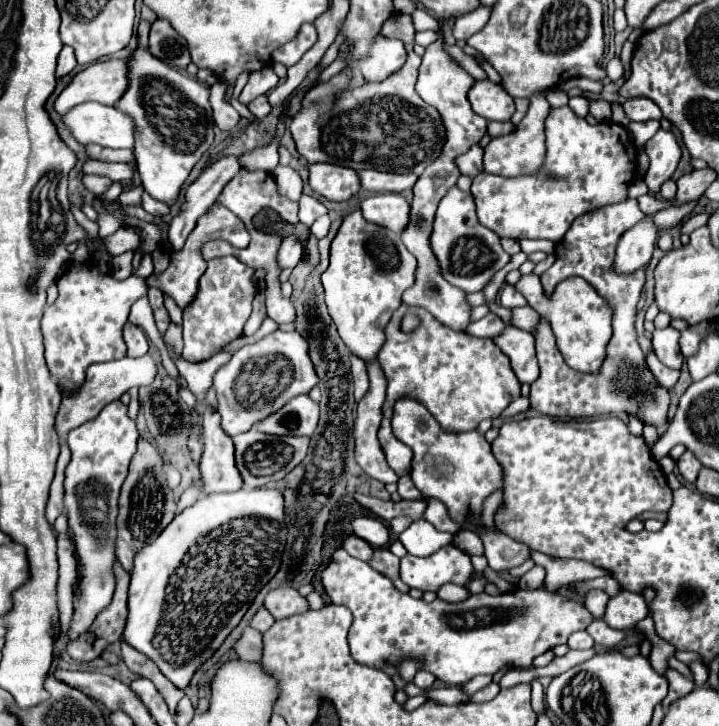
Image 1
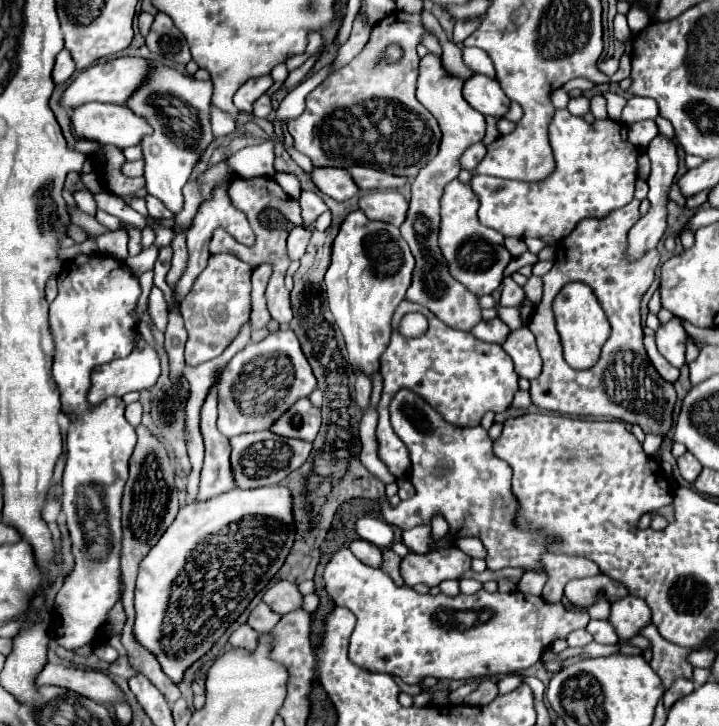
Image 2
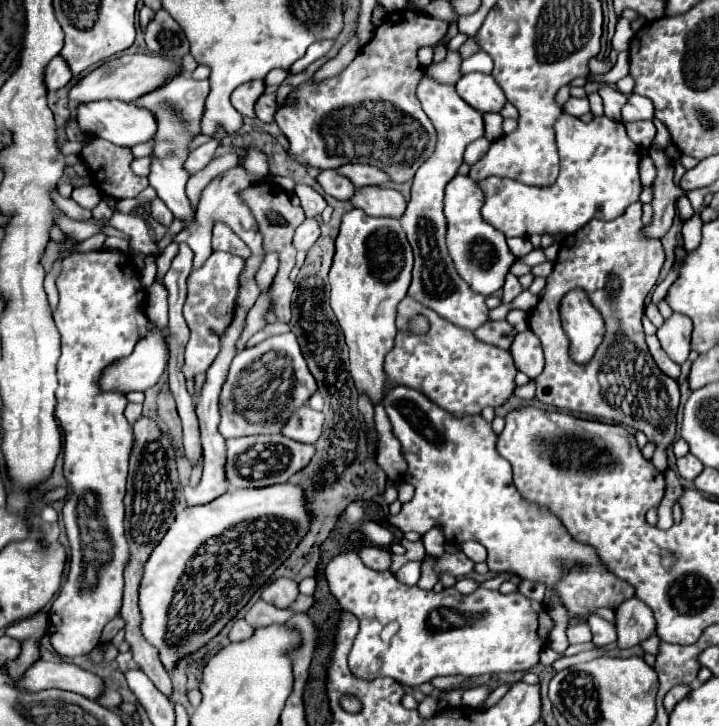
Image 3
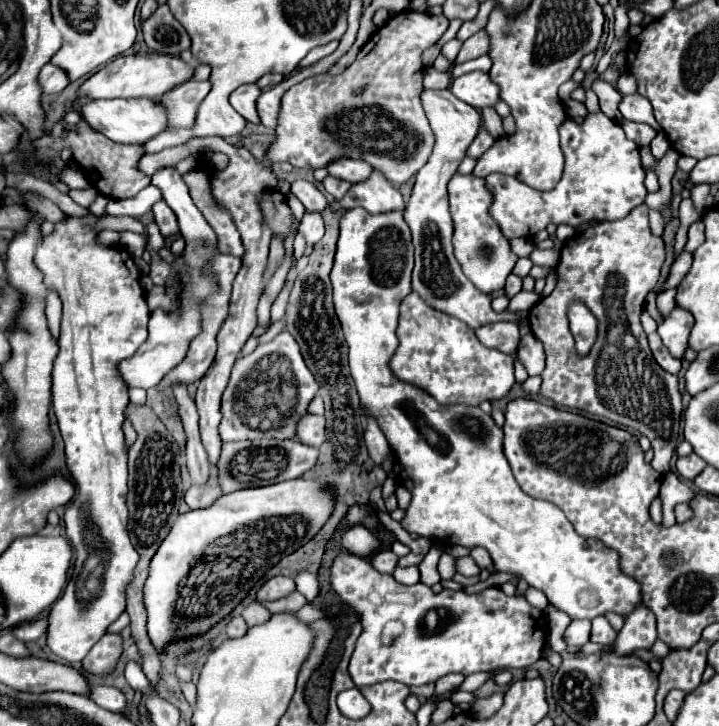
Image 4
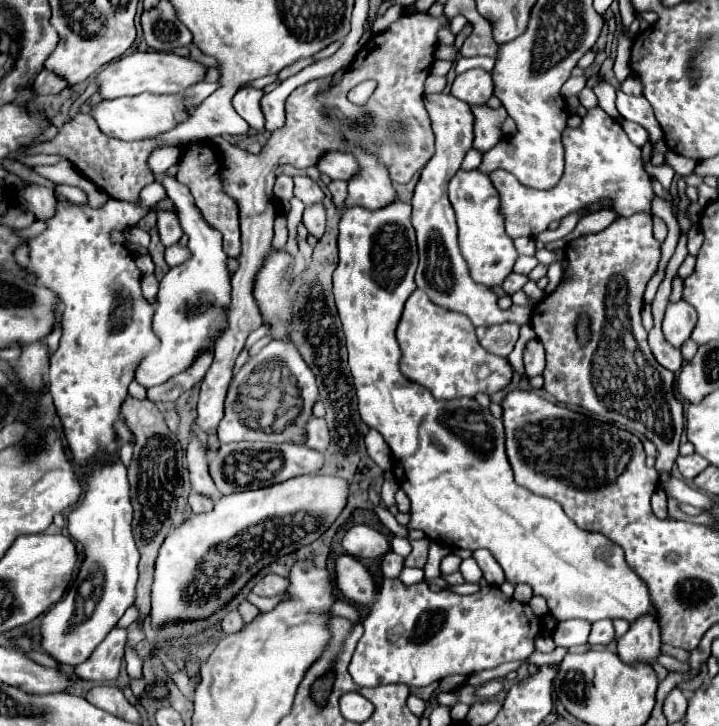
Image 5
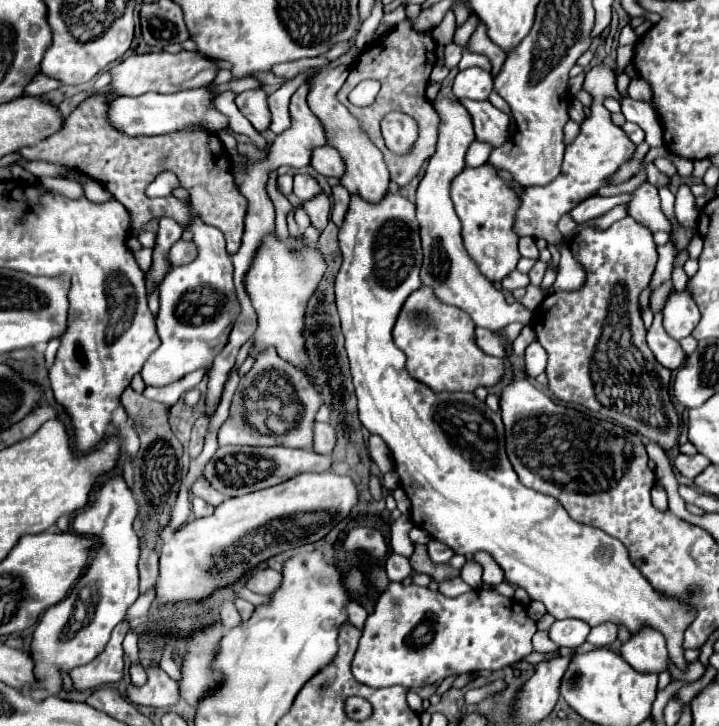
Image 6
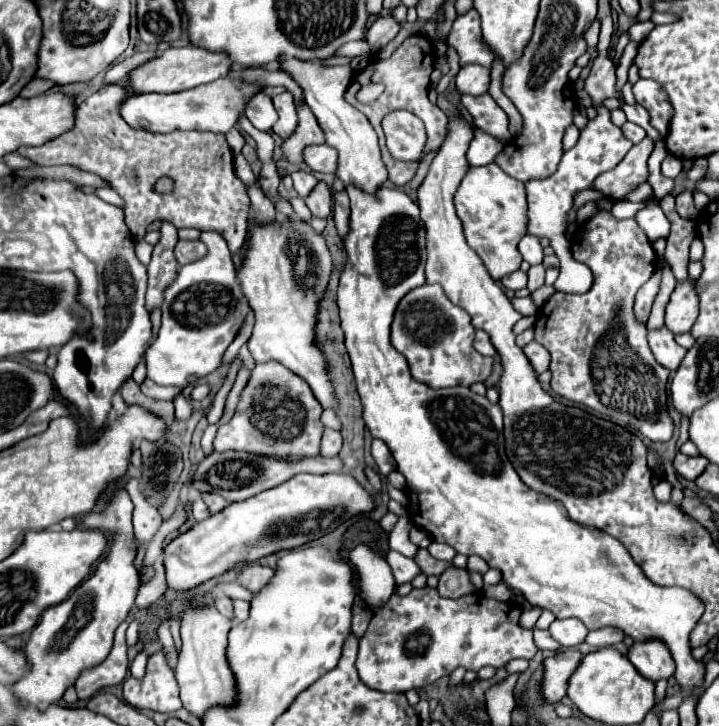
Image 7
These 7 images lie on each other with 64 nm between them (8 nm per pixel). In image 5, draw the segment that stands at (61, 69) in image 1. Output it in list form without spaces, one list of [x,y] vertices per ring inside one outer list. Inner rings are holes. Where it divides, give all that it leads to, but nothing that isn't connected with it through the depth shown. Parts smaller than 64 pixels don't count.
[[[42,70],[38,76],[36,76],[36,84],[34,84],[34,92],[40,96],[40,94],[58,94],[58,92],[62,92],[64,88],[68,86],[68,82],[62,78],[62,76],[58,76],[58,74],[54,74],[52,70]]]

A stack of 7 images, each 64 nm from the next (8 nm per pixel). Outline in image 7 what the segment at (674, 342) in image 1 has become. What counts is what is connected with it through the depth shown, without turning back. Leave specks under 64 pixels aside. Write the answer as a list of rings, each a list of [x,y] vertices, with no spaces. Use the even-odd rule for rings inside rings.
[[[694,280],[676,284],[676,290],[670,296],[666,306],[664,326],[674,334],[686,334],[692,330],[698,318],[698,296],[694,290]]]

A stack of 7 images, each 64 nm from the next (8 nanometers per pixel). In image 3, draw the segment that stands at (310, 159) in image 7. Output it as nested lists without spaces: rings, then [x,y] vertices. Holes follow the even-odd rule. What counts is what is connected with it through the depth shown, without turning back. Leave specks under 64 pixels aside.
[[[346,164],[346,166],[338,168],[338,172],[346,178],[350,178],[356,188],[384,186],[390,182],[390,178],[386,178],[386,174],[382,170],[368,166],[368,164]]]

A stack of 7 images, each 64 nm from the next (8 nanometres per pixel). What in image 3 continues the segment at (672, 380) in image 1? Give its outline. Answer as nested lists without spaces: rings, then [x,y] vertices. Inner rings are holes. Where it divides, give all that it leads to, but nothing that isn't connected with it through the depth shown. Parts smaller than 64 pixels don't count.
[[[646,336],[646,344],[648,344],[648,348],[650,348],[650,354],[652,354],[656,366],[658,366],[666,376],[670,376],[670,378],[676,380],[676,378],[680,376],[680,366],[674,364],[674,362],[664,354],[664,350],[660,348],[658,338],[656,338],[656,336]]]

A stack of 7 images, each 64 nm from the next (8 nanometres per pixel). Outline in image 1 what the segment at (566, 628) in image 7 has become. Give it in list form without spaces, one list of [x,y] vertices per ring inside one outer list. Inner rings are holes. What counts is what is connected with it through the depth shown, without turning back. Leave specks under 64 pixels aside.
[[[574,632],[570,638],[568,638],[568,646],[572,650],[588,650],[594,646],[594,640],[590,638],[588,632]]]

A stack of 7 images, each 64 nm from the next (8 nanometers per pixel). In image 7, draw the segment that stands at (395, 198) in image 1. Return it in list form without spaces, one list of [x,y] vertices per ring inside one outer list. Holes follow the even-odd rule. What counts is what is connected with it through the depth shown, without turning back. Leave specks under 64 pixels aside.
[[[292,56],[280,58],[282,70],[286,70],[304,90],[304,100],[314,112],[316,120],[320,122],[320,128],[324,130],[326,144],[338,150],[338,178],[344,182],[344,186],[358,186],[360,190],[366,190],[366,194],[374,194],[386,180],[386,166],[380,156],[378,138],[372,130],[370,122],[364,114],[360,114],[354,106],[350,106],[344,100],[344,90],[350,84],[354,70],[352,66],[322,66],[318,62],[304,62],[296,60]]]

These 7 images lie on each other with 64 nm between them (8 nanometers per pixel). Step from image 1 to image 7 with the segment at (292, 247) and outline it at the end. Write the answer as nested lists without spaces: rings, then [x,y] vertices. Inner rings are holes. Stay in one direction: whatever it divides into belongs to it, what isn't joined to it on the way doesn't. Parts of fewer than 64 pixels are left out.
[[[318,182],[318,186],[310,192],[310,196],[306,196],[306,206],[310,208],[312,216],[326,220],[328,214],[332,212],[332,192],[330,192],[330,188],[324,182]]]

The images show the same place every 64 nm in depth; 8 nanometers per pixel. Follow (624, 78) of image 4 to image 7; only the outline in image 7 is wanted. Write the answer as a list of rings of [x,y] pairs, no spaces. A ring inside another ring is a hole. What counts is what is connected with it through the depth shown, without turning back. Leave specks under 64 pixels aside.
[[[638,80],[632,86],[632,92],[634,92],[636,102],[642,104],[650,112],[652,126],[663,137],[666,137],[669,130],[670,116],[672,116],[672,106],[668,102],[666,92],[660,88],[660,84],[654,82],[654,80]]]

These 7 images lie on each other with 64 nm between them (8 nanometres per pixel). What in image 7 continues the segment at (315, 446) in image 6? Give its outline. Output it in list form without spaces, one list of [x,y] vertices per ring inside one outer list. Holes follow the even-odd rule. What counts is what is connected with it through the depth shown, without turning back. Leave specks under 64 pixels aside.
[[[324,428],[322,434],[322,442],[320,442],[320,454],[322,456],[336,456],[338,450],[342,446],[342,436],[338,430],[332,428]]]

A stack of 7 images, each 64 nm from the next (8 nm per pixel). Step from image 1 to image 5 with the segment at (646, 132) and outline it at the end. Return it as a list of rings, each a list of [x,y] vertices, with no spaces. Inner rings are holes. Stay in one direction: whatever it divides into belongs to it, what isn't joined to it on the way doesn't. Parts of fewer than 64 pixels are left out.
[[[622,122],[622,128],[624,128],[624,132],[628,134],[628,138],[636,144],[636,146],[644,146],[644,144],[648,144],[650,142],[650,134],[646,134],[646,130],[642,128],[642,126],[638,126],[636,122]]]

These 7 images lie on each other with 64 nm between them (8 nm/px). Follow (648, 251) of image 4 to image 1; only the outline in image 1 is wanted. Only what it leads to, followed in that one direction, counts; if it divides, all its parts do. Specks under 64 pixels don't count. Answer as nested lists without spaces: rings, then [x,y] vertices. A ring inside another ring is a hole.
[[[626,198],[620,204],[602,206],[602,210],[594,210],[594,214],[584,214],[582,218],[576,218],[562,242],[556,244],[556,262],[540,276],[544,292],[552,294],[558,282],[570,276],[582,276],[614,306],[614,334],[608,342],[608,356],[602,364],[600,374],[582,374],[572,370],[564,362],[562,354],[556,348],[554,334],[550,332],[548,322],[540,320],[536,328],[540,376],[532,384],[530,392],[530,404],[540,414],[556,418],[584,418],[608,412],[630,412],[642,422],[650,422],[654,426],[660,426],[668,420],[668,390],[656,384],[654,376],[646,366],[646,358],[634,340],[634,302],[640,300],[640,292],[644,286],[644,270],[638,270],[632,276],[616,276],[612,270],[614,250],[620,234],[636,226],[642,218],[644,212],[638,208],[638,202],[634,198]]]

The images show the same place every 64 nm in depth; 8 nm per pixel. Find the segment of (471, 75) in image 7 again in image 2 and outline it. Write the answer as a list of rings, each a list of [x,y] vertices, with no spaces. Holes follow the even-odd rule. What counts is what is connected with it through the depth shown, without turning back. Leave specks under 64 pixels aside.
[[[474,74],[464,84],[466,102],[484,116],[504,118],[510,110],[510,98],[506,98],[504,90],[498,86],[498,80],[486,78],[484,74]]]

